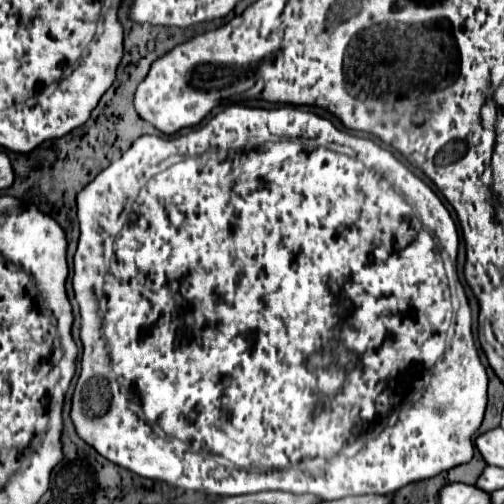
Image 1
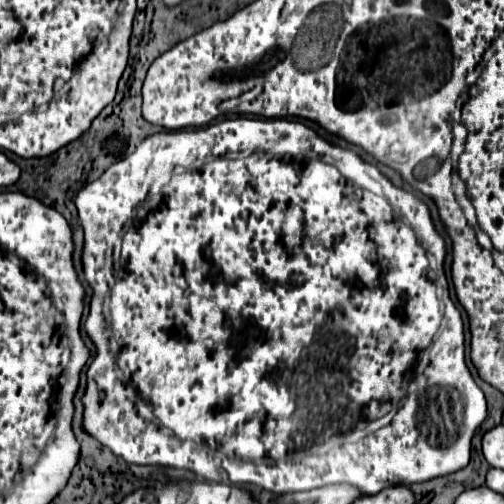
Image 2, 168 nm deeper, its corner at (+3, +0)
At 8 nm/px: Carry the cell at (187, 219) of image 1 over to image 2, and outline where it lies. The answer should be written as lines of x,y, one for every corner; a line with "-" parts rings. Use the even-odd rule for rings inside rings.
232,117
198,130
163,131
144,139
144,143
140,143
140,147
132,155
114,163
96,181
88,183
78,193
76,207
86,239
84,255
82,255
83,272
93,290
84,328
96,345
96,357
88,369
88,387
84,395
84,429
100,443
104,443
114,455
120,455
124,461
134,465
168,465
178,469
190,469
206,481
220,481
222,477
228,477
228,481
234,485
250,483
276,493
294,493
294,491
316,489
322,485
350,483
362,489
366,495
376,495
386,487
428,481
432,477
456,473
468,465
472,437
486,419
486,399
464,363
462,317
460,311
454,307
454,303
448,299
448,282
443,269
446,255
444,239
442,235
438,235
438,231
434,231
430,211
420,199
416,199
412,193
404,189
394,187
374,165
364,163
354,151
334,147
324,139
320,139
318,135
316,137
314,135
316,133
312,133
312,129
308,129
298,121
286,121
286,119
264,121
256,120
256,117
-
228,219
240,219
240,221
244,219
246,223
228,223
-
124,229
126,231
122,237
122,257
120,257
122,273
118,275
110,295
112,325
109,325
104,319
102,305
110,291
108,276
114,276
112,253
116,247
116,239
122,235
-
436,289
445,289
447,293
447,297
442,297
444,315
442,311
440,313
440,301
436,297
-
412,365
426,367
424,371
414,368
415,373
420,373
420,377
416,377
416,385
418,385
416,401
408,401
396,412
391,411
384,415
392,407
396,407
398,401
406,395
406,387
410,385
-
442,387
458,391
464,405
464,419
460,423
456,421
454,427
446,421
444,423
440,421
442,415
446,415
444,407
440,411
440,417
436,417
436,391
440,391
-
338,417
360,417
360,419
358,421
346,419
338,423
336,421
-
442,425
444,429
446,427
456,429
456,431
444,431
444,439
446,437
450,439
446,445
442,445

